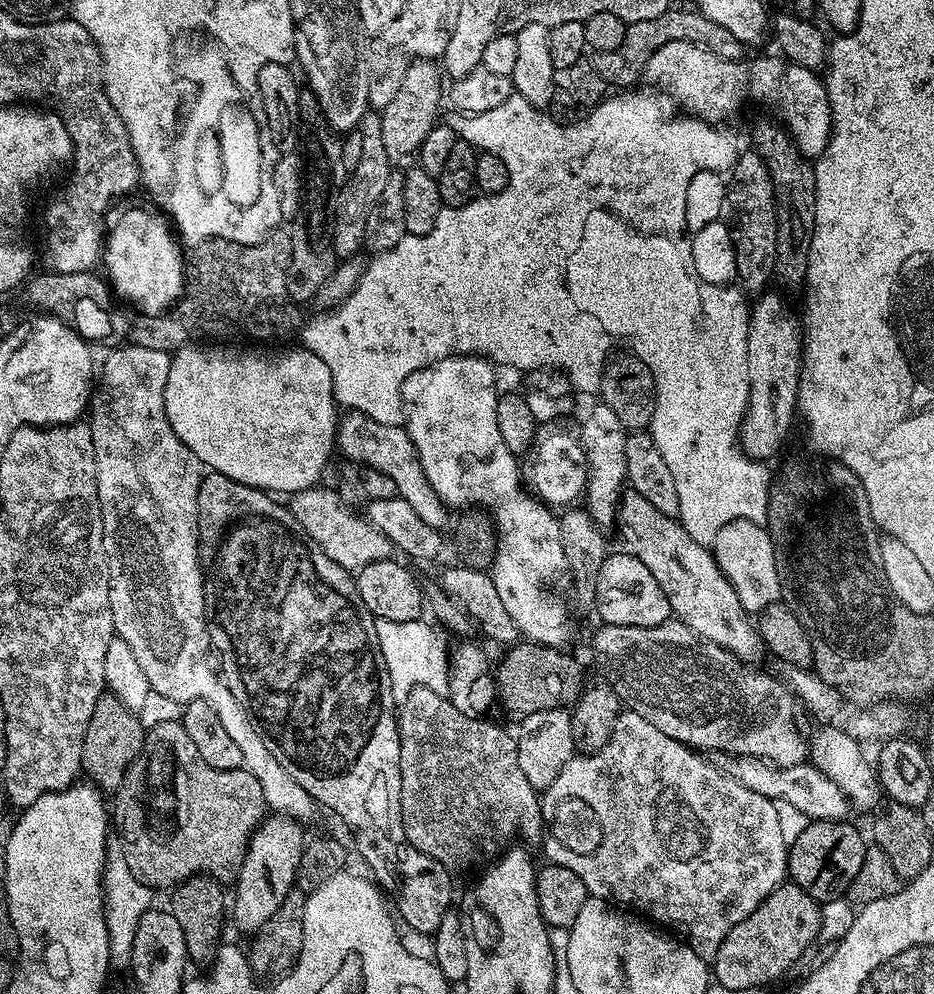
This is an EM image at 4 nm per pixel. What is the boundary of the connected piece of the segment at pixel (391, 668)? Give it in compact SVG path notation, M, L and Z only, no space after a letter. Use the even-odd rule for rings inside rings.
M381 620L375 626L377 628L376 632L374 628L374 640L378 645L378 656L383 667L384 664L388 667L388 672L392 675L393 682L391 681L391 683L393 685L401 684L404 690L423 686L441 694L449 691L449 649L436 649L432 645L436 636L424 625L424 622L399 624L398 622Z

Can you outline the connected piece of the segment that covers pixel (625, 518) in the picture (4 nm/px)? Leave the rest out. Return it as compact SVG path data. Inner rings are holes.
M628 490L621 495L617 513L618 529L624 539L623 551L629 552L662 586L672 607L672 616L681 620L701 640L717 644L744 662L752 662L762 652L760 634L749 613L738 602L734 586L722 574L711 551L694 542L680 525L679 519L662 514L642 498L642 494Z

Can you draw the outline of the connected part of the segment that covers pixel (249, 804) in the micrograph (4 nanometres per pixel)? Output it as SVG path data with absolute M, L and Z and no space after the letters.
M179 719L160 720L145 731L142 750L128 765L128 773L115 789L114 796L116 805L113 808L111 805L110 820L114 825L114 836L120 839L119 850L126 858L126 866L130 866L130 874L153 890L171 890L198 875L211 876L217 882L235 881L242 870L252 833L266 816L258 778L245 767L214 770L214 766L206 766Z

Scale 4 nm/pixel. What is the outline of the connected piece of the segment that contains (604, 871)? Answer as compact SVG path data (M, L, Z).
M624 710L614 722L614 730L606 746L591 754L573 755L572 760L566 762L566 766L558 774L558 778L554 778L552 787L543 789L542 804L545 809L556 808L552 816L550 812L550 823L546 828L547 835L552 835L553 842L557 844L556 853L550 856L551 863L566 866L566 870L574 870L574 874L582 878L595 899L607 900L613 905L627 906L629 909L637 908L632 910L641 917L649 921L657 920L652 922L657 925L665 924L660 925L665 929L673 928L668 930L679 934L700 957L712 962L715 961L726 934L730 934L730 930L734 930L734 926L738 926L738 922L742 922L742 918L754 911L778 885L785 883L788 876L788 844L782 840L781 827L778 826L777 811L774 810L772 800L748 789L743 779L736 777L735 780L734 777L719 772L710 761L703 758L708 759L687 744L680 744L674 738L662 734L658 726L650 726L650 722L646 722L646 718L642 718L637 712Z

